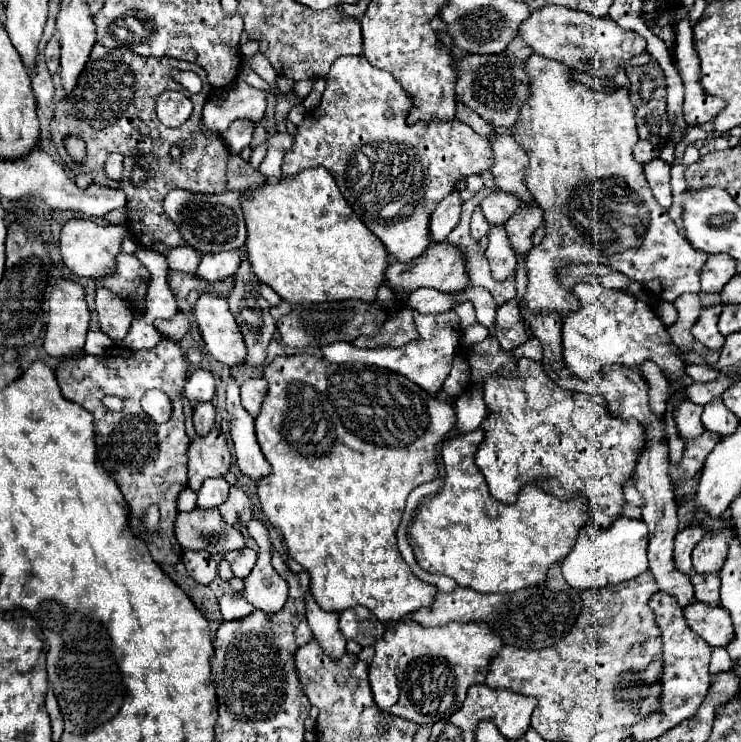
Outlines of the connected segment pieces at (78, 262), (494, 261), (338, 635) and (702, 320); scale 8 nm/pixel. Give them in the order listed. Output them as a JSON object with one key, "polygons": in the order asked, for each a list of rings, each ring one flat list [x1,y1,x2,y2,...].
{"polygons":[[[70,220,64,224,60,234,60,254,64,264,76,274,84,278,104,278,114,270,114,258,120,252,122,238,128,232,122,226,98,226,88,220]],[[504,226,490,228,486,258,490,262,492,276,494,276,496,282,504,282,506,278,514,276,514,270,516,270,516,252,512,250,512,246,508,242,508,234,506,234]],[[312,594,306,596,306,618,310,622,310,628,314,632,314,638,320,642,320,646,332,656,340,658,346,652,346,640,342,638,342,632,338,630,338,612,326,612,322,610]],[[710,306,700,312,698,322,692,328,692,336,710,350,720,350,724,346,724,336,718,332,718,318,722,314,722,306]]]}

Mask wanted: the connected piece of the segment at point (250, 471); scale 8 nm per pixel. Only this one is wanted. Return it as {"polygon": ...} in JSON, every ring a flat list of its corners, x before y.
{"polygon":[[230,378,228,390,226,390,226,410,230,414,230,436,236,450,236,464,240,472,254,482,258,482,262,476,270,474,270,464,264,458,254,432,254,418,242,408,240,404,240,388]]}

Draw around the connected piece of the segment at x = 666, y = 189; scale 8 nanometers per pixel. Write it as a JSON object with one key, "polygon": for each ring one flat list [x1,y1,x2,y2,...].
{"polygon":[[660,158,648,162,644,166,646,180,650,182,650,188,654,192,654,198,660,206,670,208,672,206,672,188,670,188,670,164,664,164]]}

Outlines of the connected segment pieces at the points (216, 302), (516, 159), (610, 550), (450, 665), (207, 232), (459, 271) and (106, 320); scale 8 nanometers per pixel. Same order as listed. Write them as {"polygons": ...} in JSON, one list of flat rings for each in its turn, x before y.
{"polygons":[[[202,294,194,308,194,322,202,332,208,352,218,362,232,364,246,360,244,338,224,298]],[[496,136,490,140,490,146,494,152,494,166,490,172,494,176,496,188,516,194,522,206,532,204,534,196,530,194,524,180,528,158,522,146,518,146,512,136]],[[618,518,608,530,584,526,580,530,580,536,578,536,574,548,560,562,562,574,564,574,566,582,574,590,580,590,580,592,604,588,608,584,620,584,630,578,636,578,638,574,648,570,646,546,648,546,648,528,642,520]],[[400,622,388,628,374,648,376,654,368,674,378,708,410,722,432,726,462,708,470,686,484,682,492,658,502,648,502,640,478,622,450,622,436,628]],[[172,190,164,200,164,210,170,220,178,226,188,246,208,252,228,252,242,248,246,242,246,224,242,212,242,192,224,194,192,194,186,190]],[[432,242,426,252,412,262,394,262,386,270,386,284,390,288,402,288,406,292,414,292,418,288,434,288,440,292,462,292,470,286,466,278,466,260,462,258,462,250,458,246,450,246,448,242]],[[100,288,96,292,96,312,98,312,100,330,112,342,120,342,126,336,134,318,130,304,122,302,122,298,118,298,116,294,110,294,110,290,106,288]]]}

